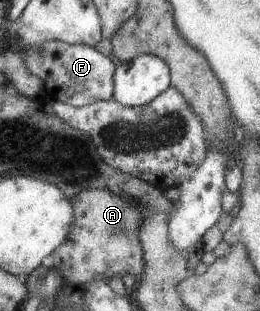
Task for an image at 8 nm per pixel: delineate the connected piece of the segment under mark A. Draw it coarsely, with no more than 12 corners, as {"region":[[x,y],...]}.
{"region":[[82,190],[45,258],[69,286],[142,274],[140,201]]}

